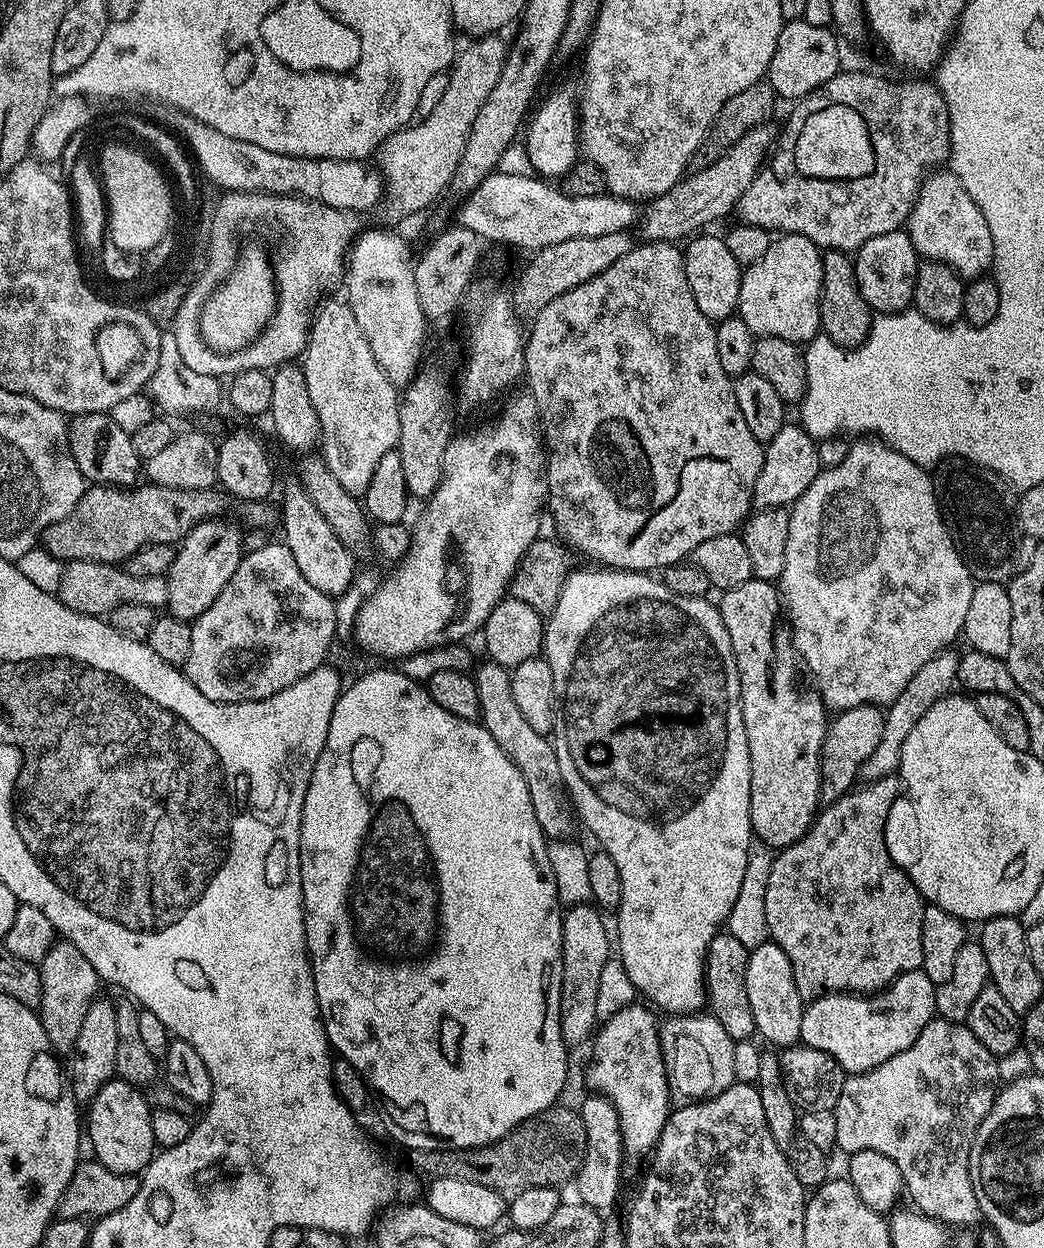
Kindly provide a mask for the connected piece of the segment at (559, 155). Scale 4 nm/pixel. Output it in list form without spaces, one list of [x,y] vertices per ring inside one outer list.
[[[575,87],[556,88],[544,101],[542,100],[535,105],[527,121],[522,141],[528,151],[533,173],[544,178],[563,178],[576,165],[578,159],[580,143],[578,92]]]

